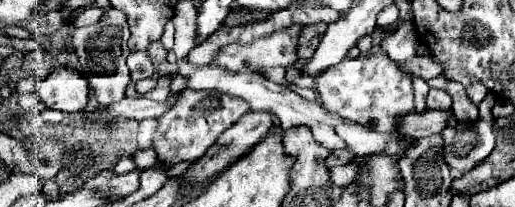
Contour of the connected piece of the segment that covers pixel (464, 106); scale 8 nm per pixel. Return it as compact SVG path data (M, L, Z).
M450 82L448 88L446 88L452 96L452 110L454 110L454 118L462 124L468 124L472 126L476 120L478 120L478 108L476 104L466 96L466 90L462 84L458 82Z

